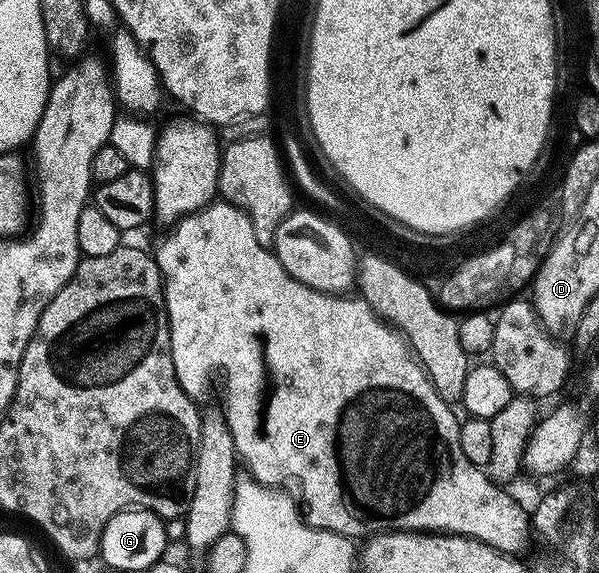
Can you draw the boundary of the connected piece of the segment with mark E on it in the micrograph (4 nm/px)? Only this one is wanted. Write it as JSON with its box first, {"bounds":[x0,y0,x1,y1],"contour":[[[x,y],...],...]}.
{"bounds":[152,199,531,555],"contour":[[[224,199],[214,200],[212,205],[206,209],[200,209],[197,213],[192,213],[186,217],[182,217],[180,221],[172,226],[171,231],[161,242],[158,243],[157,249],[152,250],[153,257],[157,260],[157,266],[161,272],[161,285],[165,288],[165,310],[169,316],[169,338],[171,339],[171,363],[175,363],[175,375],[179,379],[179,387],[183,387],[183,391],[194,399],[201,399],[201,396],[209,389],[209,384],[212,383],[213,377],[221,377],[221,408],[227,427],[230,428],[231,438],[234,440],[234,451],[239,458],[240,464],[246,465],[248,476],[252,477],[260,485],[268,485],[270,487],[289,487],[285,485],[294,485],[297,488],[296,496],[299,498],[300,508],[303,510],[305,521],[313,529],[320,529],[327,533],[338,533],[350,539],[368,539],[374,533],[454,533],[460,537],[473,537],[476,541],[482,541],[483,544],[489,545],[493,549],[499,550],[501,553],[510,555],[521,555],[521,552],[529,545],[529,537],[531,538],[531,517],[511,494],[508,493],[508,488],[502,487],[500,484],[490,480],[488,472],[484,468],[479,467],[478,462],[463,453],[460,447],[460,424],[459,418],[453,414],[454,406],[450,402],[445,401],[437,394],[435,387],[429,382],[429,377],[425,374],[425,370],[421,367],[421,362],[413,356],[408,345],[405,344],[405,338],[397,332],[394,326],[386,323],[379,316],[373,306],[368,305],[360,296],[357,295],[338,295],[335,293],[324,293],[318,289],[307,287],[303,283],[299,283],[299,279],[295,279],[291,275],[287,275],[287,271],[283,267],[283,263],[279,263],[276,253],[272,248],[266,247],[259,243],[259,239],[255,235],[255,227],[251,223],[251,219],[243,210],[237,209],[230,205]]]}

